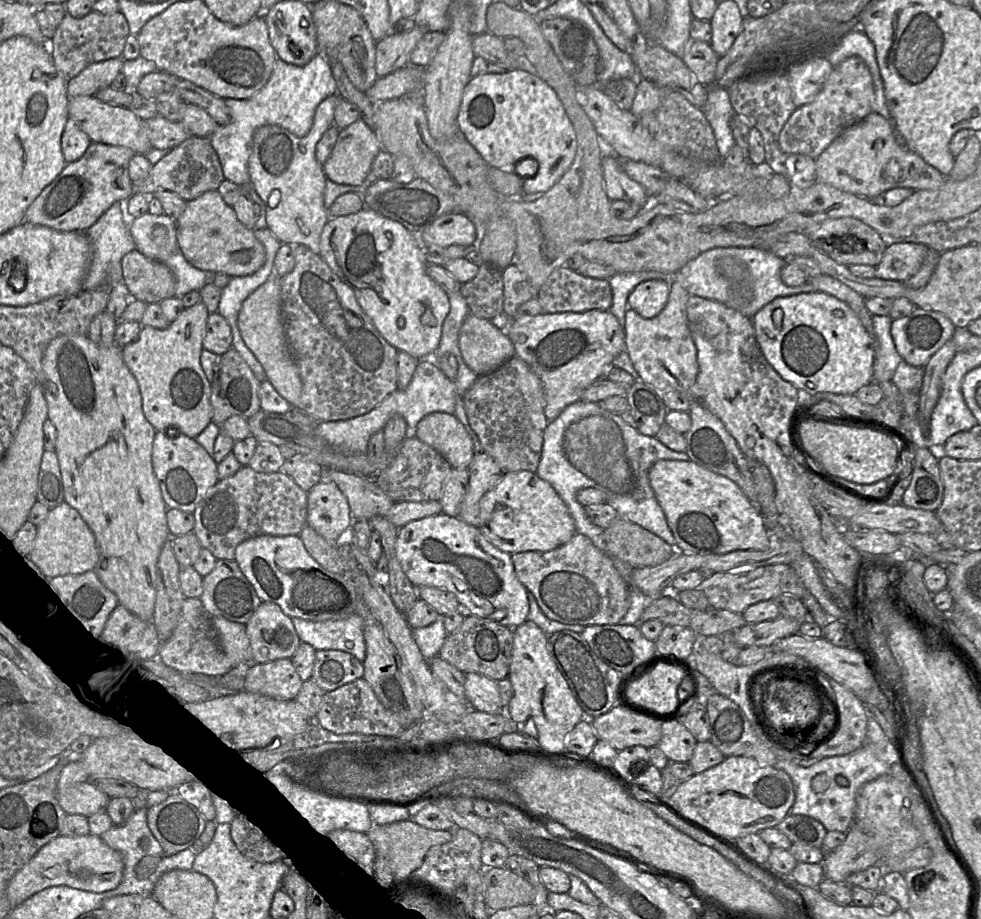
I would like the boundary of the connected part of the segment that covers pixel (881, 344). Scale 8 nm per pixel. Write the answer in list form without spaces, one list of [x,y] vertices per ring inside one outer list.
[[[874,315],[873,317],[876,353],[871,382],[882,383],[892,380],[897,367],[904,361],[898,353],[891,335],[893,321],[891,316]]]

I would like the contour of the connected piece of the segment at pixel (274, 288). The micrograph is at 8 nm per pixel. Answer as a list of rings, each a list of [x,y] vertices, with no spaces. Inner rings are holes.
[[[273,275],[249,295],[242,304],[237,325],[245,345],[262,365],[266,375],[265,380],[269,381],[276,391],[290,403],[293,410],[298,410],[303,383],[287,344],[281,316],[279,276]]]

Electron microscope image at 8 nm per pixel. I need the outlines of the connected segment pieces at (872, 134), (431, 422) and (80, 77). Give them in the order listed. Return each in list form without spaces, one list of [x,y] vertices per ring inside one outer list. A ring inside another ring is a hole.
[[[875,112],[844,130],[815,160],[815,167],[817,182],[871,200],[894,188],[938,189],[948,179],[921,156],[899,145],[889,121]]]
[[[454,414],[426,415],[417,424],[415,436],[438,451],[455,469],[468,469],[475,455],[471,437]]]
[[[113,58],[92,64],[72,78],[66,85],[68,98],[95,96],[101,89],[111,85],[122,72],[123,59]]]

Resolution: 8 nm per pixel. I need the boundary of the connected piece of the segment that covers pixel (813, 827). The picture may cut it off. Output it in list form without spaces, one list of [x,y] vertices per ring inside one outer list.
[[[788,814],[777,826],[792,843],[822,847],[827,834],[824,825],[809,816]]]

